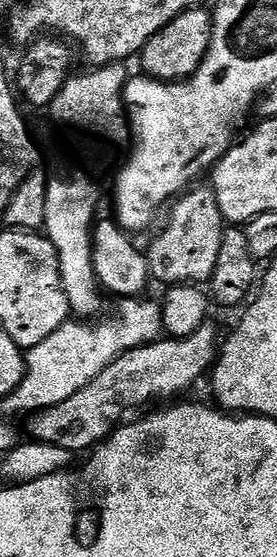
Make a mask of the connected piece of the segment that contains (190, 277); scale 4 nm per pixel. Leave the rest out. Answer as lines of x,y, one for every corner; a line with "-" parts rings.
210,189
197,190
187,196
192,198
184,197
171,215
166,215
167,227
160,232
159,238
152,240
151,247
146,247
147,263
156,283
167,282
168,287
173,287
180,284
207,284
214,279
221,256
225,223
214,193

